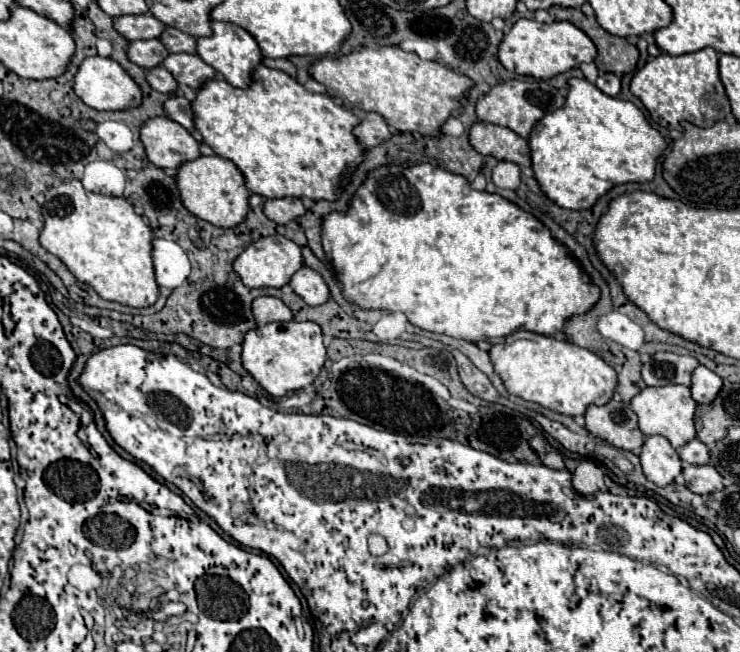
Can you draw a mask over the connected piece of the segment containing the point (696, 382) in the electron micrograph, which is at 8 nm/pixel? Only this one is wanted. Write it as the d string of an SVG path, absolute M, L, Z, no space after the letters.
M699 365L695 369L693 383L691 383L691 393L693 393L693 399L699 405L713 403L715 397L719 395L719 391L721 391L721 387L723 387L723 379L715 371L711 371L703 365Z

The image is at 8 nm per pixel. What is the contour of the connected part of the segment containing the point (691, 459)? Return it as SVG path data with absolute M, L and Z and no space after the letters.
M693 439L691 443L687 443L685 447L679 449L679 457L681 461L685 463L693 463L693 465L707 465L711 463L711 455L709 455L709 449L703 441L699 439Z

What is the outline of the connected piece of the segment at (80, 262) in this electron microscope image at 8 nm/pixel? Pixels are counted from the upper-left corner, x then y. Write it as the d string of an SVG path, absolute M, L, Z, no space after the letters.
M71 181L51 187L45 193L45 203L41 207L41 213L45 223L39 237L41 245L49 253L57 255L81 283L93 287L103 299L117 301L129 307L149 307L157 301L159 285L155 281L155 269L151 263L153 229L147 225L147 221L141 215L135 213L133 205L127 199L93 193L83 189L81 181Z

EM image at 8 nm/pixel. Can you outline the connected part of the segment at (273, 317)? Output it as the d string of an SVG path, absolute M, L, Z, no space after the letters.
M257 297L253 301L253 315L257 325L267 325L273 321L291 321L291 309L277 297Z

